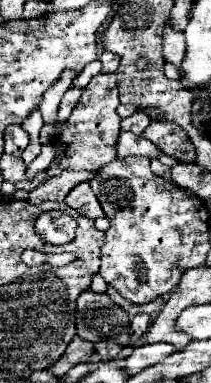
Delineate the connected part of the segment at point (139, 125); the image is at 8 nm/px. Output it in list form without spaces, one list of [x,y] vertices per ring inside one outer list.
[[[137,112],[129,118],[121,120],[121,130],[129,130],[133,134],[143,134],[143,130],[151,124],[151,118],[145,112]]]

